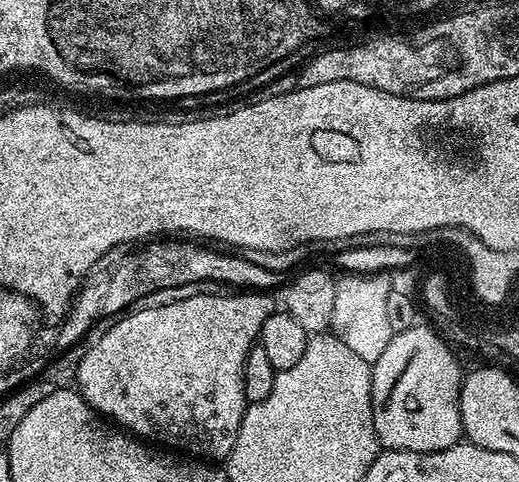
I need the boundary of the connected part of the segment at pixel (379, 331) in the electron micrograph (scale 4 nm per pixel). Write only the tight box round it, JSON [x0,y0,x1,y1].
[329,273,395,363]

